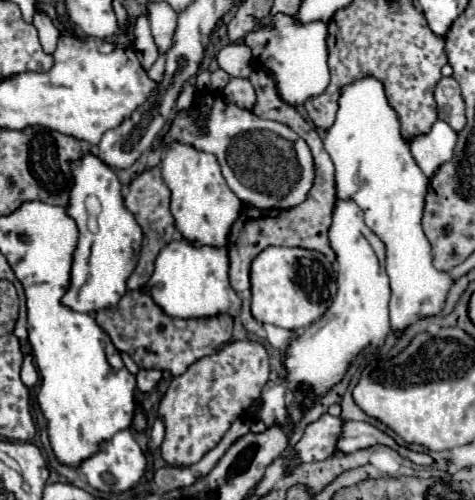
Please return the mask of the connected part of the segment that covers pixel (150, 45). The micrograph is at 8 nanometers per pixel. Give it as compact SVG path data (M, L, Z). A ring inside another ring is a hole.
M137 18L135 26L133 26L133 46L135 50L139 50L143 54L141 58L141 66L145 70L149 70L153 66L153 62L159 58L159 50L155 46L155 40L151 36L151 30L149 30L149 22L147 18Z

